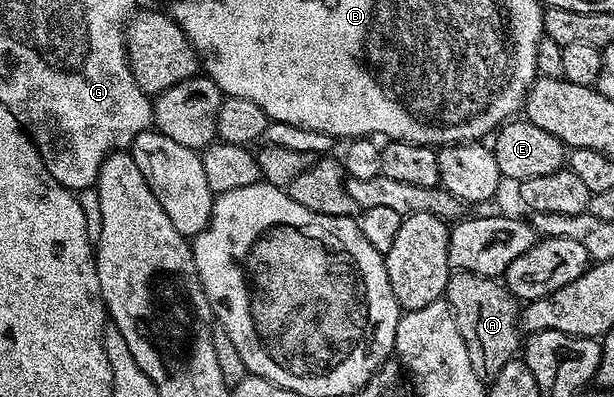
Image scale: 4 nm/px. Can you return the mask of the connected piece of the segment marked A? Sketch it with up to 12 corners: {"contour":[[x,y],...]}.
{"contour":[[451,274],[446,304],[476,377],[520,347],[520,303],[505,282]]}

